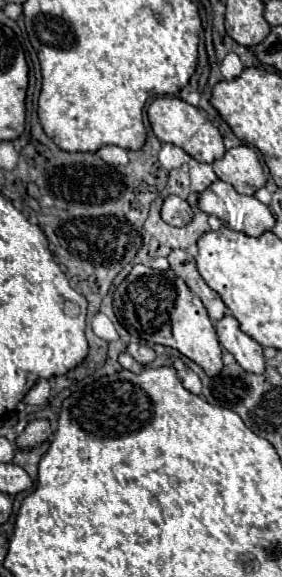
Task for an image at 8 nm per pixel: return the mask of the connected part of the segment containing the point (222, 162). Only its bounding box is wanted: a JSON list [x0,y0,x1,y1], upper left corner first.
[213,145,265,195]

